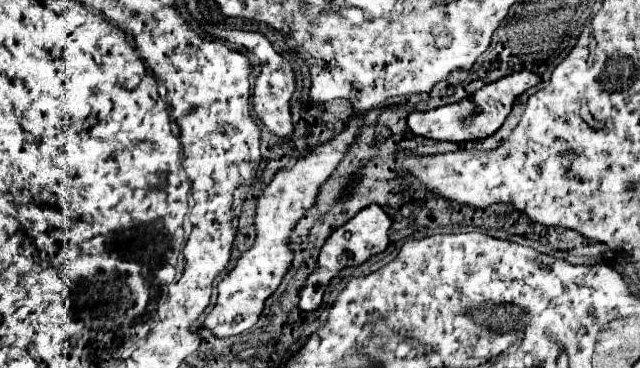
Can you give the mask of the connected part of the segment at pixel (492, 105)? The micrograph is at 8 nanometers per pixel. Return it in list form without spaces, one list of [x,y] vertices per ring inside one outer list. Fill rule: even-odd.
[[[529,70],[515,72],[515,74],[509,74],[501,80],[497,80],[497,82],[483,86],[473,96],[467,96],[461,102],[447,104],[437,110],[431,110],[431,112],[413,112],[413,114],[409,114],[407,124],[415,134],[431,138],[431,140],[467,142],[467,140],[487,138],[487,136],[493,136],[501,128],[501,124],[505,122],[507,114],[511,112],[511,106],[517,100],[517,96],[521,96],[527,88],[537,86],[539,82],[541,82],[541,76],[537,76]]]

